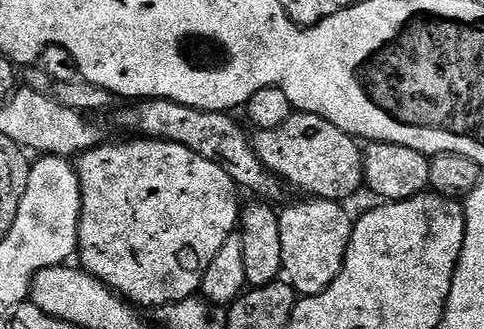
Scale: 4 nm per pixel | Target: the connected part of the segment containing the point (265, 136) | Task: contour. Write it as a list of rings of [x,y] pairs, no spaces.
[[[292,112],[285,123],[276,129],[260,129],[254,134],[253,144],[255,154],[261,159],[261,163],[279,176],[280,181],[288,186],[296,185],[303,195],[312,198],[323,198],[329,201],[346,202],[346,197],[351,197],[360,188],[364,188],[363,179],[363,155],[361,145],[350,133],[341,131],[333,123],[329,123],[324,117],[318,117],[312,113]]]

